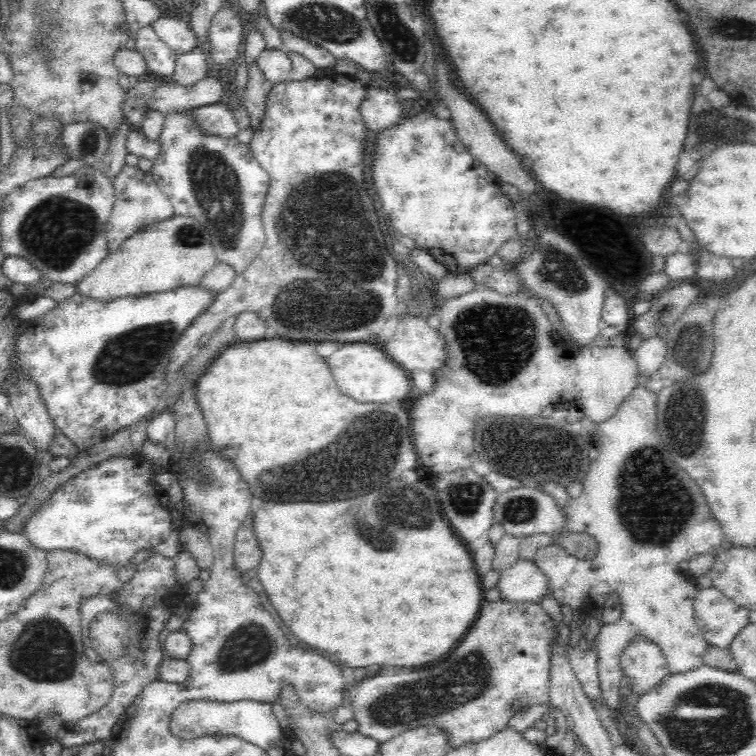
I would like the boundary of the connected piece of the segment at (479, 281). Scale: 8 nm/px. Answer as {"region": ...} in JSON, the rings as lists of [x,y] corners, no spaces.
{"region":[[[482,262],[468,271],[475,280],[476,286],[486,287],[502,294],[515,293],[521,284],[521,280],[512,266],[504,270],[500,266]]]}

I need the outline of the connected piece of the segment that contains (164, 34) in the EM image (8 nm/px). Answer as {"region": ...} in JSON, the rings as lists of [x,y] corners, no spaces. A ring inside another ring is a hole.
{"region":[[[164,17],[158,18],[152,25],[156,27],[158,35],[172,47],[172,50],[176,51],[178,56],[198,48],[198,44],[208,55],[212,50],[210,36],[198,37],[196,31],[192,29],[192,25],[190,26],[190,22],[186,22],[186,20],[180,20],[177,17]]]}

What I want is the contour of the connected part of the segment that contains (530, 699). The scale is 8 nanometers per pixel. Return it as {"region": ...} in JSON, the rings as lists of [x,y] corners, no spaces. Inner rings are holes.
{"region":[[[502,599],[492,602],[484,601],[479,617],[474,621],[472,628],[470,628],[470,634],[466,634],[466,638],[464,638],[464,642],[458,646],[458,650],[454,650],[454,654],[452,654],[450,658],[446,658],[444,662],[440,662],[440,664],[436,664],[436,666],[430,666],[430,668],[424,668],[424,670],[420,670],[420,672],[416,672],[416,670],[396,670],[396,668],[394,668],[394,670],[388,670],[388,672],[384,672],[384,674],[380,672],[380,674],[376,674],[376,676],[369,676],[362,681],[348,684],[347,699],[352,701],[355,714],[354,719],[359,725],[357,730],[366,736],[376,739],[379,743],[383,743],[386,742],[386,739],[400,734],[403,730],[436,723],[440,724],[440,727],[448,727],[448,731],[450,731],[450,748],[468,739],[477,741],[478,739],[486,738],[488,735],[502,730],[506,726],[506,723],[509,722],[510,717],[521,708],[535,704],[550,703],[549,685],[552,658],[554,658],[554,650],[556,650],[556,647],[558,645],[561,647],[561,642],[558,626],[554,624],[554,620],[548,616],[548,612],[544,612],[542,606],[539,606],[538,603],[513,602],[513,600]]]}

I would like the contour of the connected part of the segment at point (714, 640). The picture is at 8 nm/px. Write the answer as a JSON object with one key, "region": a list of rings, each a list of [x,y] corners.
{"region":[[[718,587],[698,588],[694,617],[709,645],[730,649],[738,632],[750,623],[750,610],[727,598]]]}

